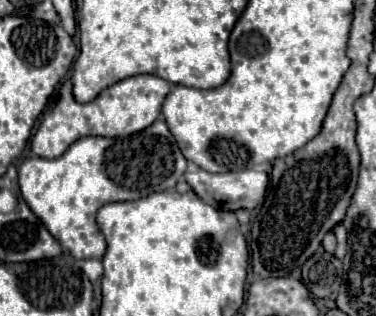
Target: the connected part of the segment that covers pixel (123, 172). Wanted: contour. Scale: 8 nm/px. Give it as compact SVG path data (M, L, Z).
M158 118L152 126L128 138L88 136L76 140L60 158L28 158L22 162L18 176L22 198L30 210L34 210L62 248L80 260L106 254L106 240L96 224L96 212L104 204L170 190L184 172L186 158L166 122Z

